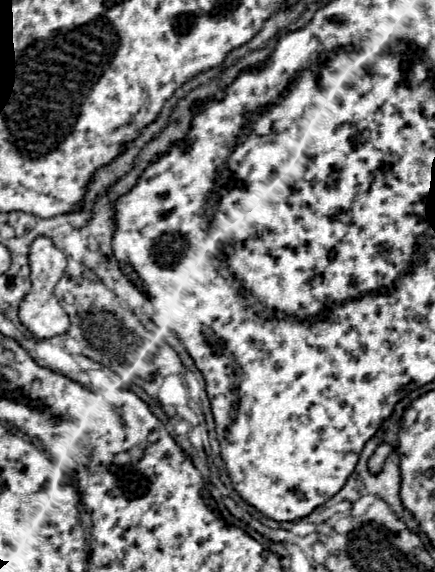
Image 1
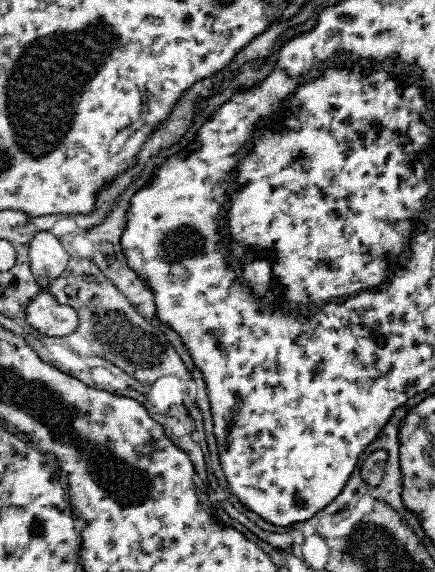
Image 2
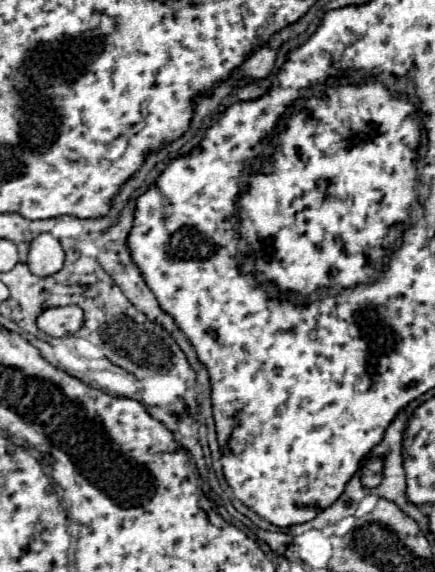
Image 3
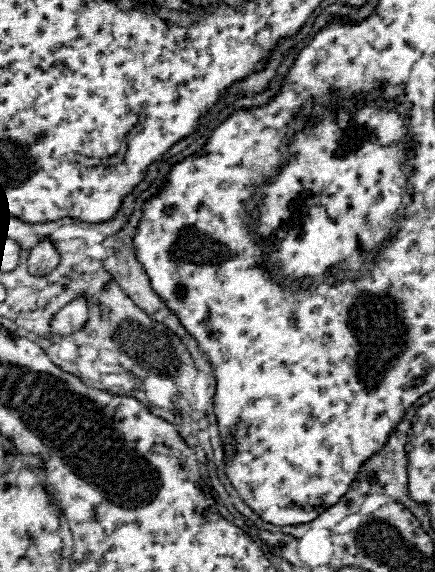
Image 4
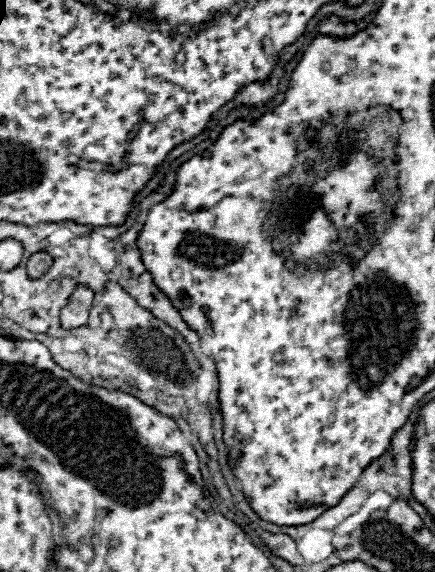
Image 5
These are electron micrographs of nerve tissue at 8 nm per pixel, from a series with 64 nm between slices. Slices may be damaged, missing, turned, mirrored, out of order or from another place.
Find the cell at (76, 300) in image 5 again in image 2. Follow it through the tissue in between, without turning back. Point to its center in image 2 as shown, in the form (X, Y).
(47, 317)

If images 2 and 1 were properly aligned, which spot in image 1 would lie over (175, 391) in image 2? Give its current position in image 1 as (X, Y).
(178, 387)

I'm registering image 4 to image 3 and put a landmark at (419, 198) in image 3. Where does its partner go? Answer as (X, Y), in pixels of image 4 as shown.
(419, 198)

